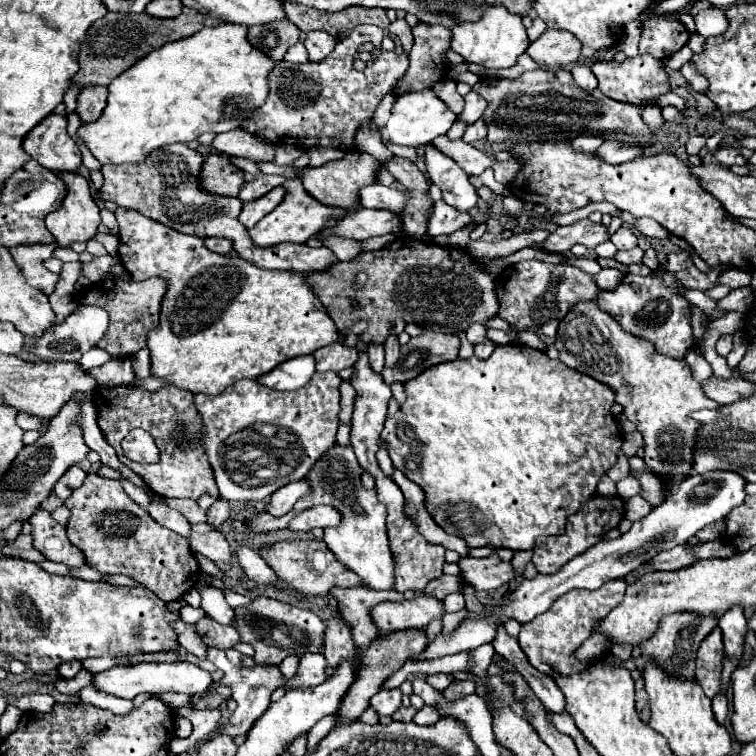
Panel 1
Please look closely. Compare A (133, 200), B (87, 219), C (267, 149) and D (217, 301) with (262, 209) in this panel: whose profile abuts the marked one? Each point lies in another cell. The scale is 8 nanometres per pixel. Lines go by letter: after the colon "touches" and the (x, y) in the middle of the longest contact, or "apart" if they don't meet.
A: touches (239, 220)
B: apart
C: apart
D: apart

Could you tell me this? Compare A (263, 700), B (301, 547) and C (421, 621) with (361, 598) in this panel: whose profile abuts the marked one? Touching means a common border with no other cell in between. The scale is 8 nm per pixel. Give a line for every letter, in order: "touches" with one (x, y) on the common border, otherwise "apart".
A: apart
B: touches (343, 586)
C: touches (375, 606)

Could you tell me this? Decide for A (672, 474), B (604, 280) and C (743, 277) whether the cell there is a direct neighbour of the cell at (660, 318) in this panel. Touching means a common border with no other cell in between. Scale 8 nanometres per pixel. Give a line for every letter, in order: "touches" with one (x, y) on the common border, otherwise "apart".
A: touches (634, 334)
B: touches (614, 287)
C: touches (718, 275)

